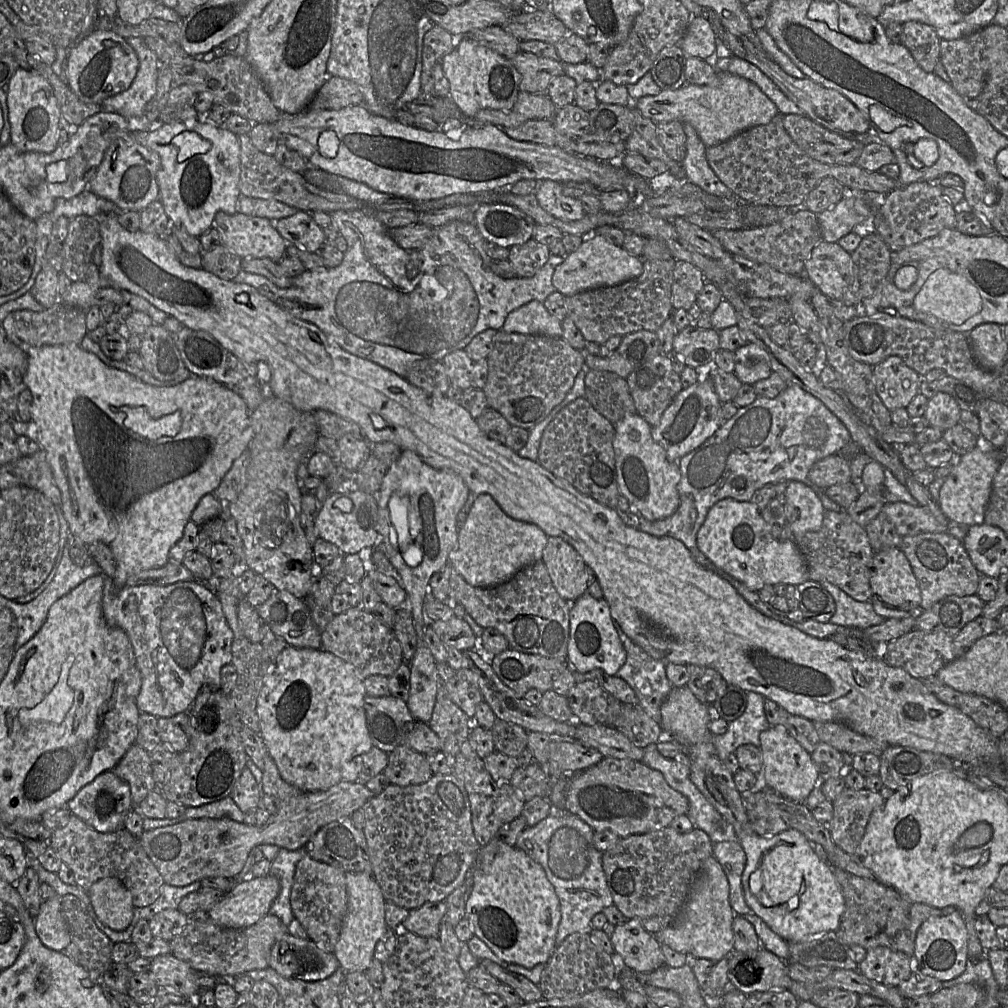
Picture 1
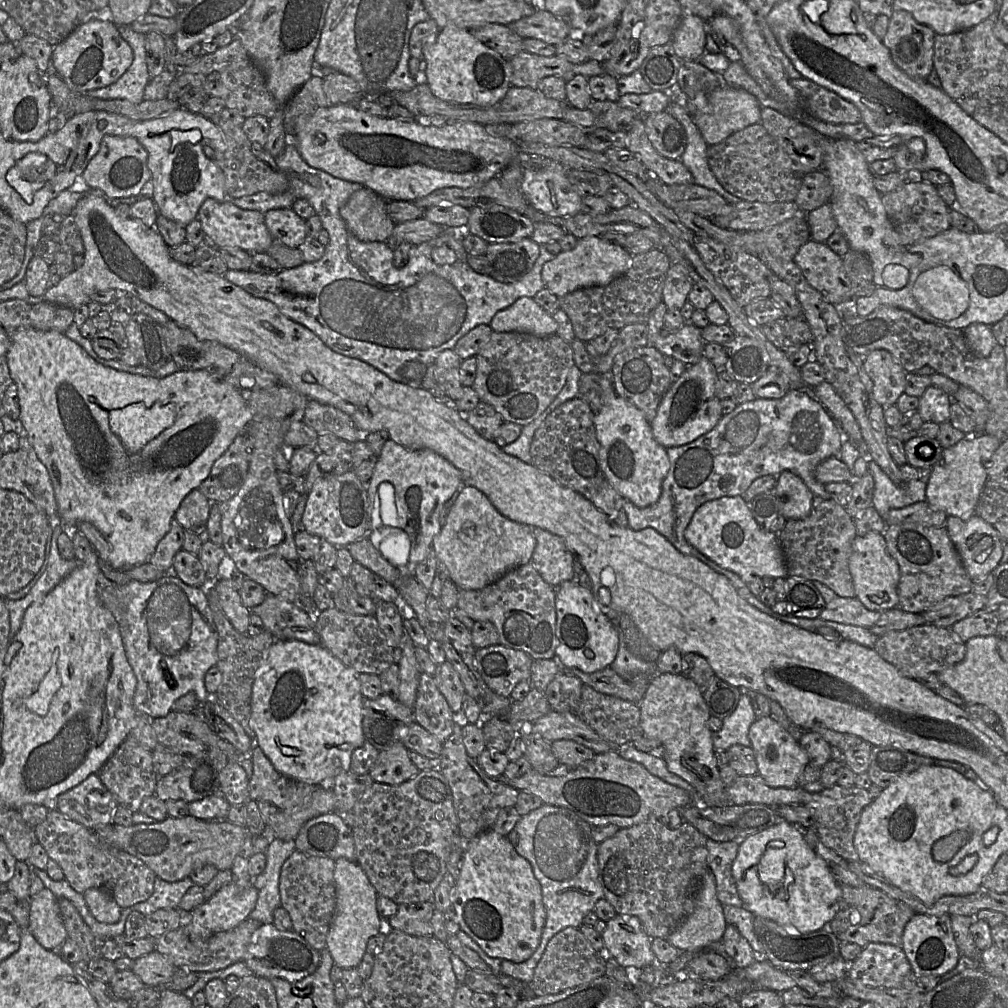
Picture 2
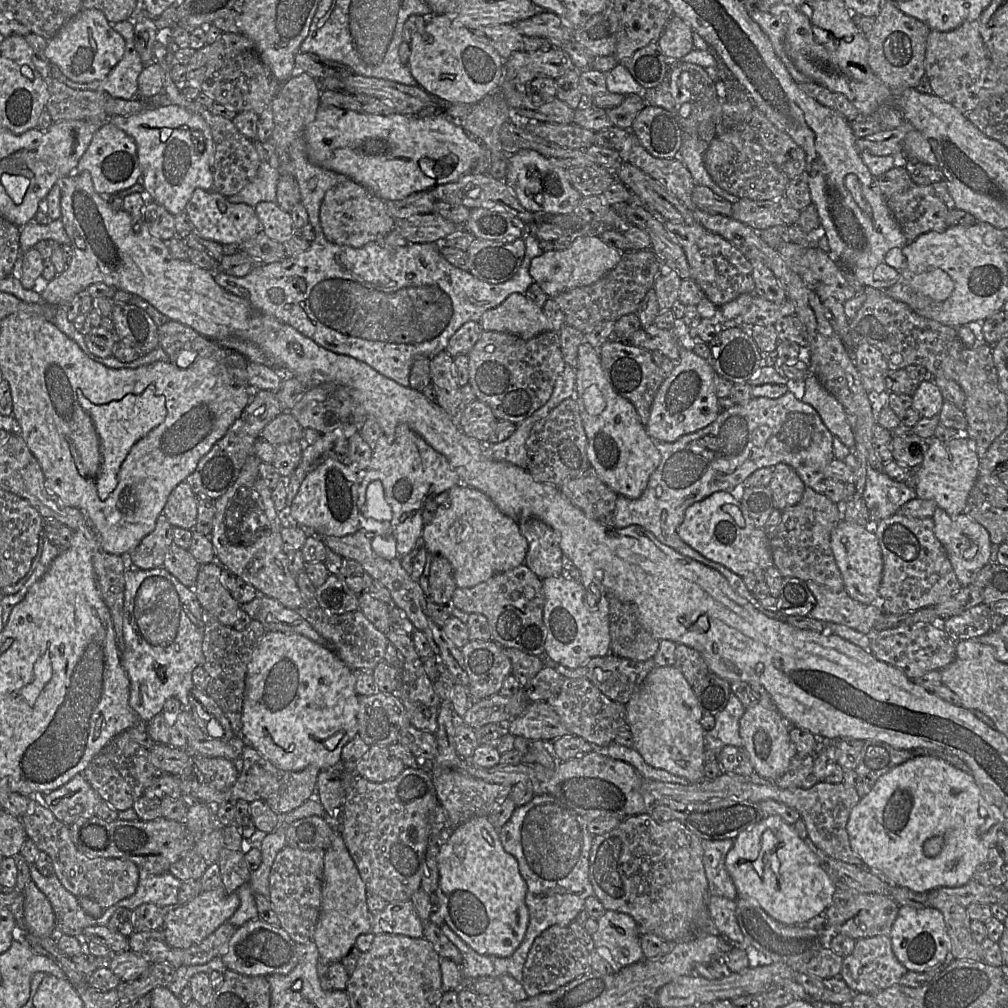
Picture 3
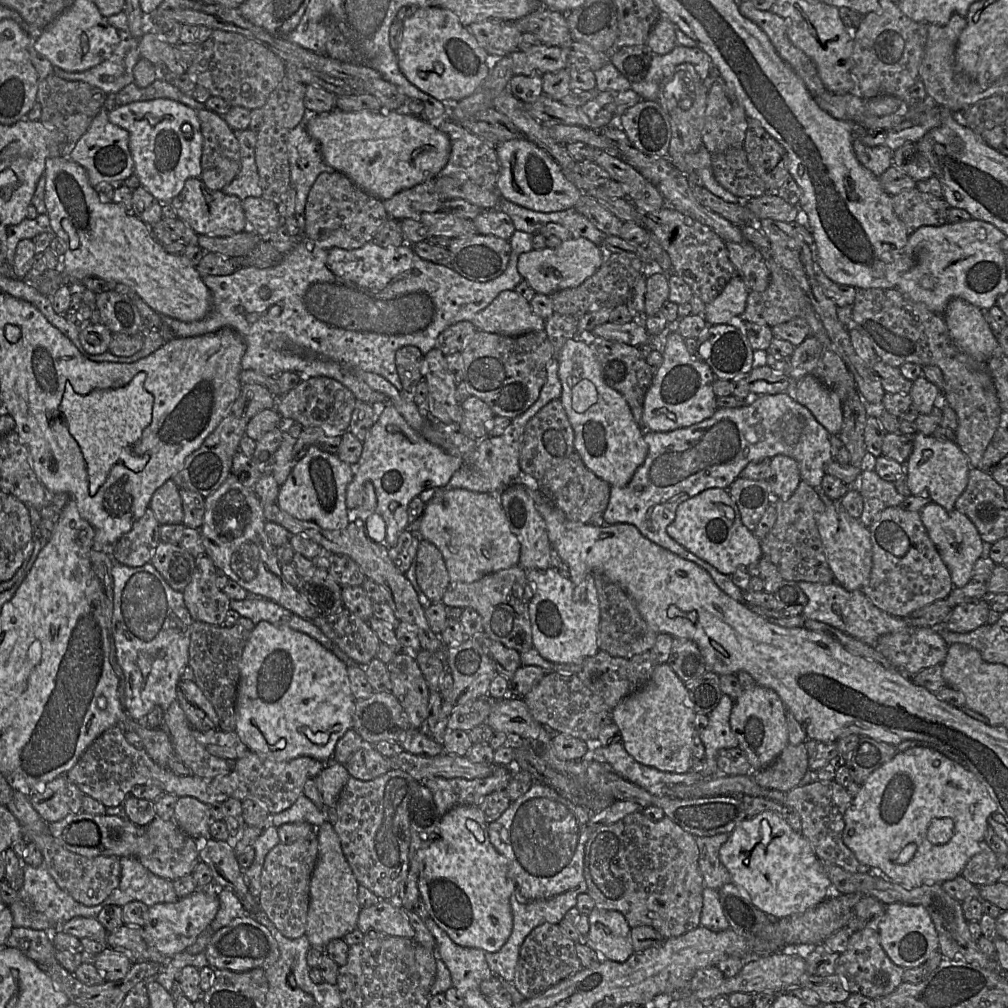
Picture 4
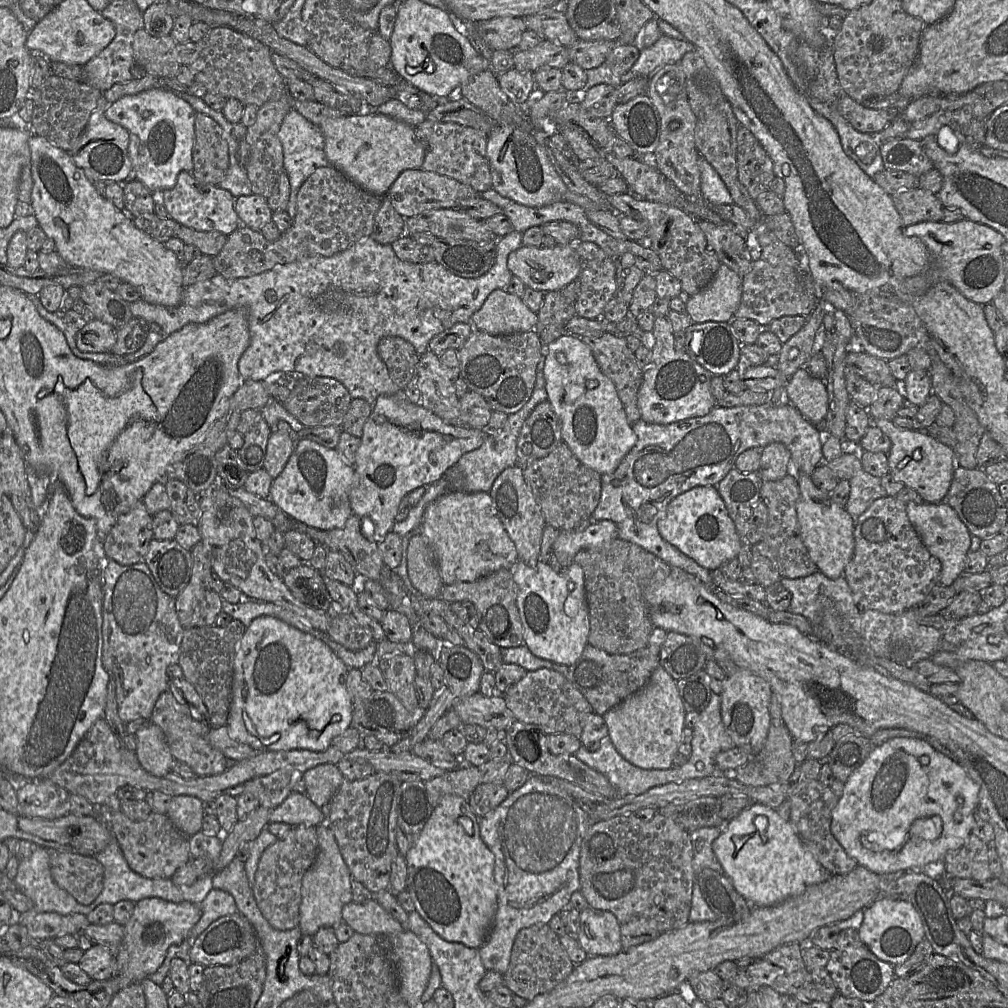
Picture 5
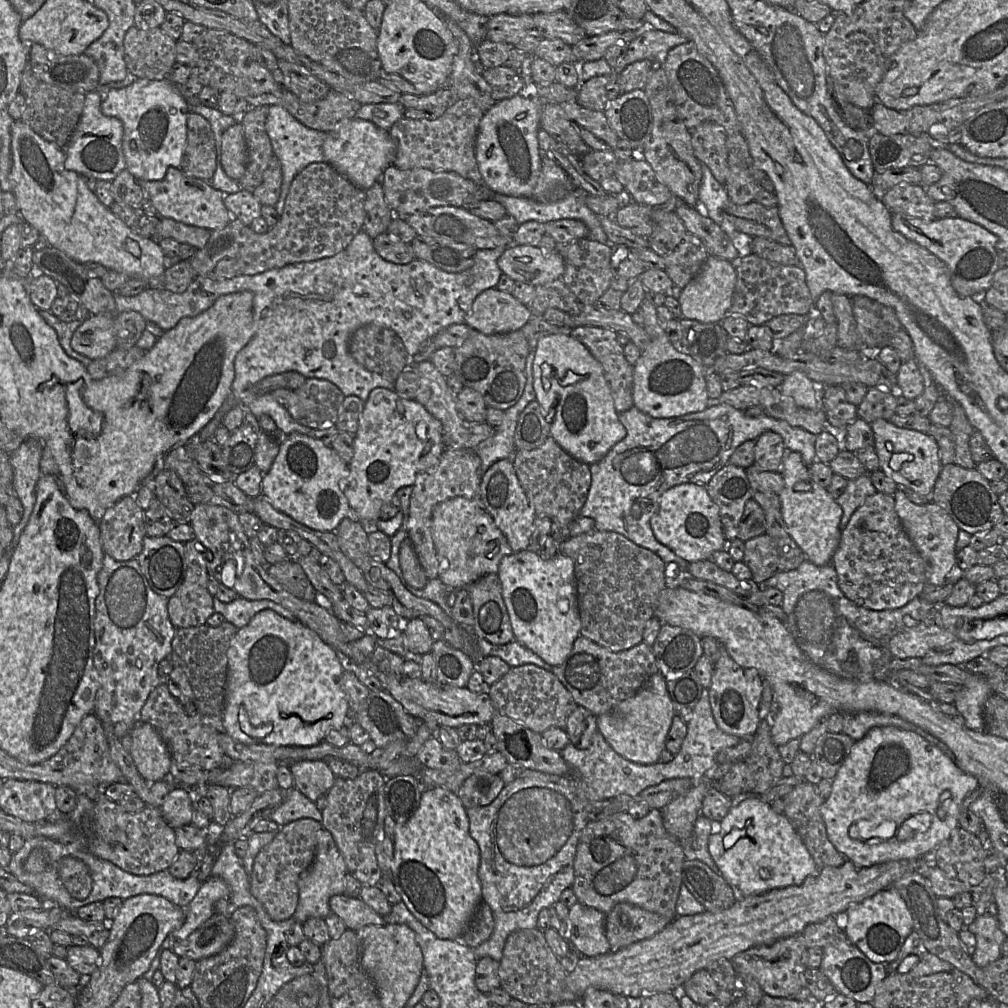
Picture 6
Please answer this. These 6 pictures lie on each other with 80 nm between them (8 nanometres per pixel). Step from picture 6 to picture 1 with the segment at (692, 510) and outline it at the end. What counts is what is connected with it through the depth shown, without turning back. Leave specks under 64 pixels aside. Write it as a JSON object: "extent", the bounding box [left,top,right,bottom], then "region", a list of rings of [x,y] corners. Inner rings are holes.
{"extent":[696,498,809,591],"region":[[[724,498],[715,503],[697,532],[696,543],[717,568],[753,591],[767,585],[798,585],[809,580],[807,565],[794,541],[775,537],[760,509],[750,501]]]}

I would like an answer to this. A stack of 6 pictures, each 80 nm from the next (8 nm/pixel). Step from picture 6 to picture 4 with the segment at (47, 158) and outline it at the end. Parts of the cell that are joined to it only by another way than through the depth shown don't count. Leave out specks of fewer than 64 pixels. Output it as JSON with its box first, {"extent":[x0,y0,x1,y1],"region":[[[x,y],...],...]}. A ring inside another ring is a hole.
{"extent":[43,155,210,322],"region":[[[57,155],[47,159],[43,173],[44,201],[50,225],[65,244],[63,271],[76,280],[97,277],[131,287],[142,300],[161,316],[184,322],[203,319],[210,311],[210,292],[203,277],[185,257],[171,254],[152,236],[148,226],[115,202],[103,201],[90,183],[87,171],[69,158]]]}

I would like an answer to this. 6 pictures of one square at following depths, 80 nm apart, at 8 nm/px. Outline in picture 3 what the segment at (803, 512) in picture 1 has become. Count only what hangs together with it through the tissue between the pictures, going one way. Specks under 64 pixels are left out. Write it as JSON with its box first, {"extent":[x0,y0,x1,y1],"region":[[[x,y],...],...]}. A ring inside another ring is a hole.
{"extent":[768,463,806,511],"region":[[[778,463],[773,467],[768,487],[772,492],[775,508],[783,511],[800,502],[806,485],[791,466]]]}

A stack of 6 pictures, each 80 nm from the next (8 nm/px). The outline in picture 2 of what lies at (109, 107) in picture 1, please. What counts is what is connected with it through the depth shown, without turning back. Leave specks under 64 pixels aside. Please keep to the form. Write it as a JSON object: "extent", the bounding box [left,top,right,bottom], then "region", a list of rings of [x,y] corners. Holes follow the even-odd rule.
{"extent":[83,25,151,104],"region":[[[126,25],[119,26],[118,30],[122,38],[132,48],[133,62],[131,66],[113,84],[83,94],[103,100],[121,99],[138,104],[144,100],[145,87],[151,80],[146,62],[145,35],[136,33]]]}

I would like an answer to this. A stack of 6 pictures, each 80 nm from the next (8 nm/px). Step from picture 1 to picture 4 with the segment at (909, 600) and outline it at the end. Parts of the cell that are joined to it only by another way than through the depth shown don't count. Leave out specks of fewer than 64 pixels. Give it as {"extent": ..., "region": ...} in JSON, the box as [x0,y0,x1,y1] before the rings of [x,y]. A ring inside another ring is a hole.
{"extent":[816,489,873,591],"region":[[[821,489],[816,490],[825,504],[818,519],[818,530],[834,580],[849,591],[861,590],[867,584],[873,566],[869,529],[859,519],[853,518],[836,502],[830,500]]]}

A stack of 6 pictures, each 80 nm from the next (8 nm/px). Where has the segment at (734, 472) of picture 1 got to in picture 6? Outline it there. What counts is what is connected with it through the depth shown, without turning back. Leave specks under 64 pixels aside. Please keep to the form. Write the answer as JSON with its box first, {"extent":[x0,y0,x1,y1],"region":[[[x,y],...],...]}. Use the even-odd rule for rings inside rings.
{"extent":[579,403,818,570],"region":[[[711,403],[702,412],[666,419],[653,418],[633,406],[629,410],[619,413],[619,421],[626,428],[627,434],[600,461],[590,465],[591,486],[579,516],[592,518],[595,522],[594,530],[616,532],[635,544],[649,549],[672,568],[685,570],[689,562],[660,543],[650,525],[651,517],[658,510],[660,497],[665,491],[683,483],[706,485],[721,468],[730,463],[730,457],[738,446],[746,441],[755,441],[765,432],[779,434],[785,448],[798,452],[808,467],[818,461],[815,452],[816,435],[765,414],[755,417],[746,416],[743,410],[729,405]]]}

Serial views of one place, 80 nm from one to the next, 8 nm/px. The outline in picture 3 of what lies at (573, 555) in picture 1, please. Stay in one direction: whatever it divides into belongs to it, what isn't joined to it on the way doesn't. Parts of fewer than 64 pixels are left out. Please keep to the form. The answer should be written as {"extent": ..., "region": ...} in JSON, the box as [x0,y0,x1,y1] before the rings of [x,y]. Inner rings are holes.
{"extent":[515,517,564,579],"region":[[[535,517],[515,521],[528,542],[524,564],[541,579],[563,575],[564,553],[557,531]]]}

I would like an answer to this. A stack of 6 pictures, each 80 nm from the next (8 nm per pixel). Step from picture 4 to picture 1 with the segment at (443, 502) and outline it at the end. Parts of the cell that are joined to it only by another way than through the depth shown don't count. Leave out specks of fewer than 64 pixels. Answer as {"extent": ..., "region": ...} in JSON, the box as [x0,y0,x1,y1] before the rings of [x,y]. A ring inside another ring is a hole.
{"extent":[449,494,548,586],"region":[[[477,494],[466,521],[458,529],[458,542],[449,554],[451,565],[472,586],[498,585],[524,567],[541,560],[548,535],[537,525],[514,519],[489,494]]]}

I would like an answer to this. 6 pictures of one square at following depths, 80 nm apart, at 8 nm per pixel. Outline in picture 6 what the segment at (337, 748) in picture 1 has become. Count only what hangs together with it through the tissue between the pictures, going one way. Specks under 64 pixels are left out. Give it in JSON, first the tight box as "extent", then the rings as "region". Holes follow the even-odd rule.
{"extent":[221,610,350,746],"region":[[[262,610],[256,613],[248,625],[239,629],[232,637],[227,650],[227,684],[225,707],[221,715],[221,722],[226,733],[239,742],[245,744],[267,744],[276,746],[316,746],[322,741],[330,730],[341,730],[345,725],[345,720],[350,715],[349,704],[344,690],[343,678],[350,661],[339,655],[328,643],[308,626],[299,620],[290,620],[282,617],[272,610]]]}

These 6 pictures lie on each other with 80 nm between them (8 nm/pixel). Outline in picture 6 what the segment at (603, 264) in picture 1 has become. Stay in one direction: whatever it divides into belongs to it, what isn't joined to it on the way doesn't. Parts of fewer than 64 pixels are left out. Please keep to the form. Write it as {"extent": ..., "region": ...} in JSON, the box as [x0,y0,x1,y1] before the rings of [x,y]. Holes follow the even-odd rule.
{"extent":[498,243,565,287],"region":[[[512,243],[498,259],[502,273],[514,281],[534,287],[561,279],[565,264],[555,251],[544,251],[539,247]]]}

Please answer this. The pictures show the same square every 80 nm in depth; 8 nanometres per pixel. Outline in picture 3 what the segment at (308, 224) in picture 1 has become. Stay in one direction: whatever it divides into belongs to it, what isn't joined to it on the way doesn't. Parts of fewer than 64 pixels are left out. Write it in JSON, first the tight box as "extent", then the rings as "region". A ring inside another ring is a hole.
{"extent":[254,202,296,243],"region":[[[260,202],[254,209],[261,224],[261,232],[274,241],[284,243],[296,234],[289,212],[282,210],[275,202]]]}

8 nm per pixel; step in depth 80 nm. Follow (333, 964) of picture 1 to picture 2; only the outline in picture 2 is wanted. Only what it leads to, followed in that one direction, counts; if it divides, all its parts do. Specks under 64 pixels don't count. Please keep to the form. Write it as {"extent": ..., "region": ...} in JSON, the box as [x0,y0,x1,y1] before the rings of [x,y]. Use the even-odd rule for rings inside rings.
{"extent":[243,923,321,983],"region":[[[272,923],[261,925],[254,933],[243,962],[255,976],[266,979],[282,978],[295,983],[317,970],[321,954],[296,932],[278,929]]]}

